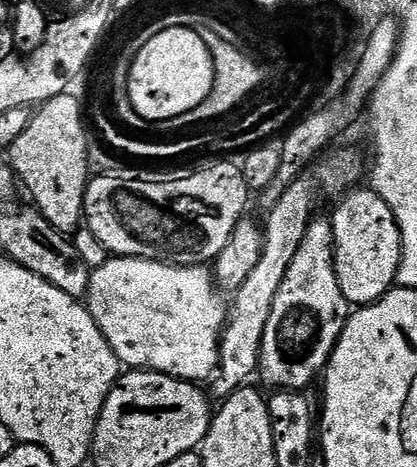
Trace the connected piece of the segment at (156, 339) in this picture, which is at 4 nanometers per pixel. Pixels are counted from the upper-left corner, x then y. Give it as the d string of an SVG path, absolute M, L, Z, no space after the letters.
M112 256L91 271L87 308L125 367L156 370L197 384L215 370L217 373L222 362L220 339L230 306L216 291L213 275L204 268Z

